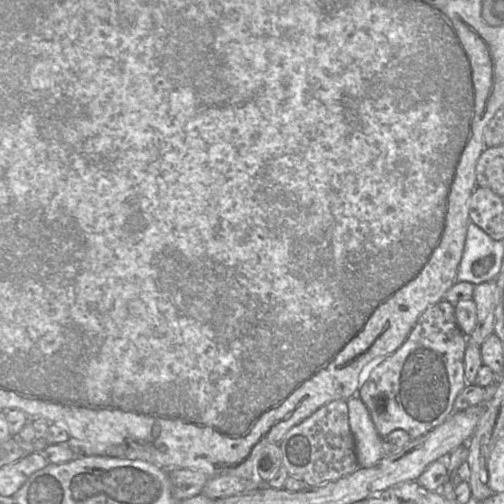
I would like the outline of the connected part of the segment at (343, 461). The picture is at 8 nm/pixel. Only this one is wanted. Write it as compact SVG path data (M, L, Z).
M335 400L320 407L292 427L279 447L282 452L282 465L289 476L304 481L308 487L336 481L359 468L355 439L349 425L347 400Z

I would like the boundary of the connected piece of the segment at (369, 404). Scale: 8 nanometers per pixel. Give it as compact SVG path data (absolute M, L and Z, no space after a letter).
M443 299L420 315L404 344L376 363L357 393L381 437L402 429L411 439L418 438L451 416L455 399L466 386L466 346L467 336L459 327L454 304Z

